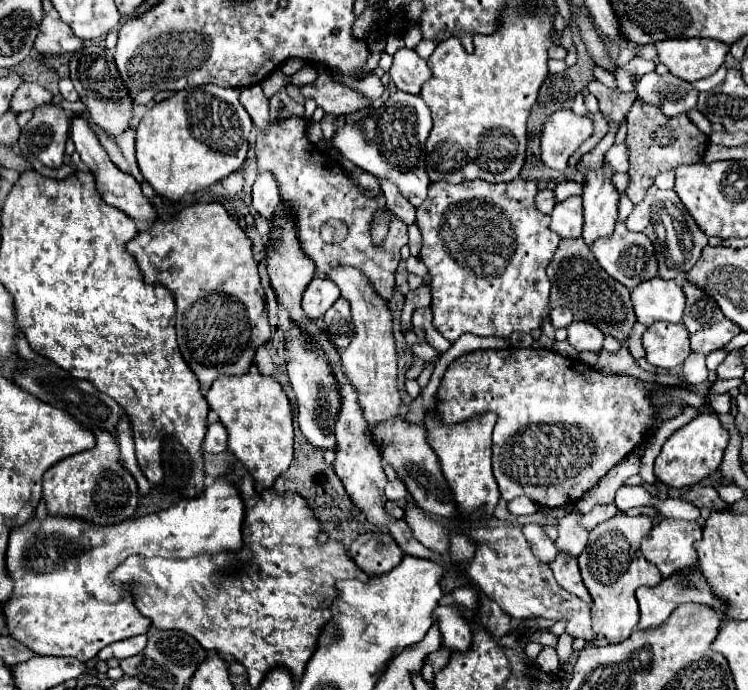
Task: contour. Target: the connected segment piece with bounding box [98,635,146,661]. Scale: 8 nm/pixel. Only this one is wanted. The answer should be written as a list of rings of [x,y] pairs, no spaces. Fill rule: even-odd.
[[[138,635],[138,637],[130,637],[130,639],[124,639],[124,641],[116,641],[104,649],[100,649],[98,657],[100,659],[110,659],[110,657],[116,657],[118,661],[126,659],[126,657],[132,657],[136,653],[140,653],[142,649],[146,647],[146,635]]]

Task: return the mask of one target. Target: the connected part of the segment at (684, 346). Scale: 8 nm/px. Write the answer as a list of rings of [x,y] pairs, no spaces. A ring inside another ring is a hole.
[[[654,323],[644,331],[642,345],[648,363],[662,369],[674,369],[690,355],[688,331],[682,323]]]

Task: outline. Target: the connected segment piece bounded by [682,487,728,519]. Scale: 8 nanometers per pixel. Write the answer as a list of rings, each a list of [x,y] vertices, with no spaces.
[[[694,487],[682,497],[688,501],[694,501],[694,505],[700,509],[700,515],[704,519],[708,519],[712,511],[726,511],[728,509],[728,503],[720,501],[720,495],[712,487]]]

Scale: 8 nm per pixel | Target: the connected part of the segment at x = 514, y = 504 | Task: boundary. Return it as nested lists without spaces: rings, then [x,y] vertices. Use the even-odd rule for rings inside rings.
[[[518,497],[518,499],[512,499],[508,503],[508,511],[512,515],[532,515],[538,511],[538,505],[528,497]]]

